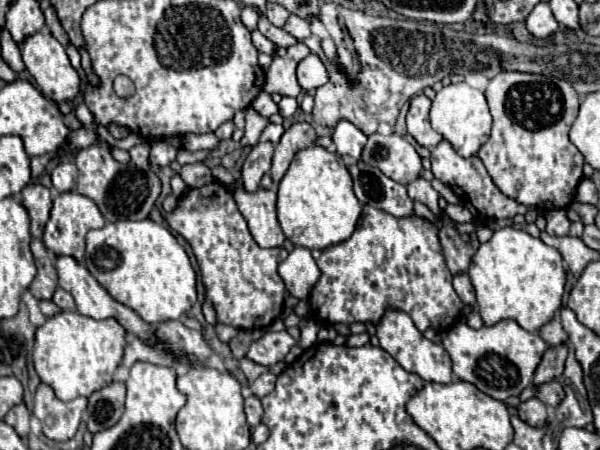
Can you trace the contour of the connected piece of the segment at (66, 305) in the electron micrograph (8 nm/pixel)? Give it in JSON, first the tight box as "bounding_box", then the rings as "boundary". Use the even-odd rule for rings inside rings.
{"bounding_box":[52,289,76,311],"boundary":[[[56,289],[52,301],[54,301],[62,311],[76,311],[76,305],[74,305],[72,295],[70,295],[68,291],[64,291],[64,289]]]}

